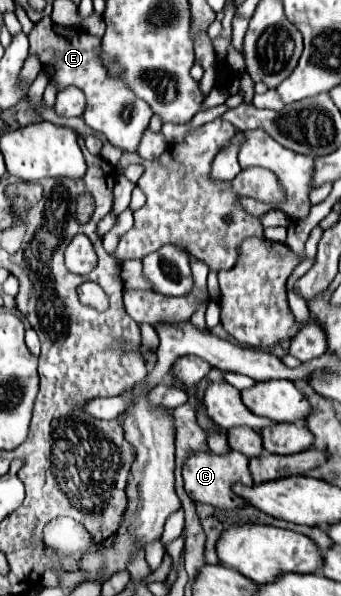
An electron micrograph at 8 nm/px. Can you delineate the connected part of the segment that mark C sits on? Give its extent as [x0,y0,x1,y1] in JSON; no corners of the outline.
[183,451,253,509]

